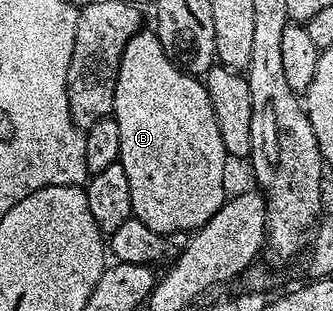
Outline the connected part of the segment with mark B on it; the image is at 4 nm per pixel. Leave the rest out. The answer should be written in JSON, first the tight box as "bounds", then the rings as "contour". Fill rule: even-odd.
{"bounds":[112,30,228,234],"contour":[[[139,30],[124,46],[124,54],[120,58],[120,70],[116,78],[116,98],[114,99],[114,111],[112,113],[116,126],[120,126],[120,154],[118,159],[124,166],[124,174],[128,174],[128,190],[132,190],[132,216],[133,219],[144,222],[148,230],[156,230],[163,234],[170,232],[193,233],[202,228],[220,210],[220,206],[226,203],[226,163],[228,157],[224,150],[224,141],[220,138],[220,126],[216,126],[216,114],[212,114],[212,102],[205,83],[197,76],[190,76],[181,72],[179,68],[164,54],[164,46],[160,46],[157,31]]]}

